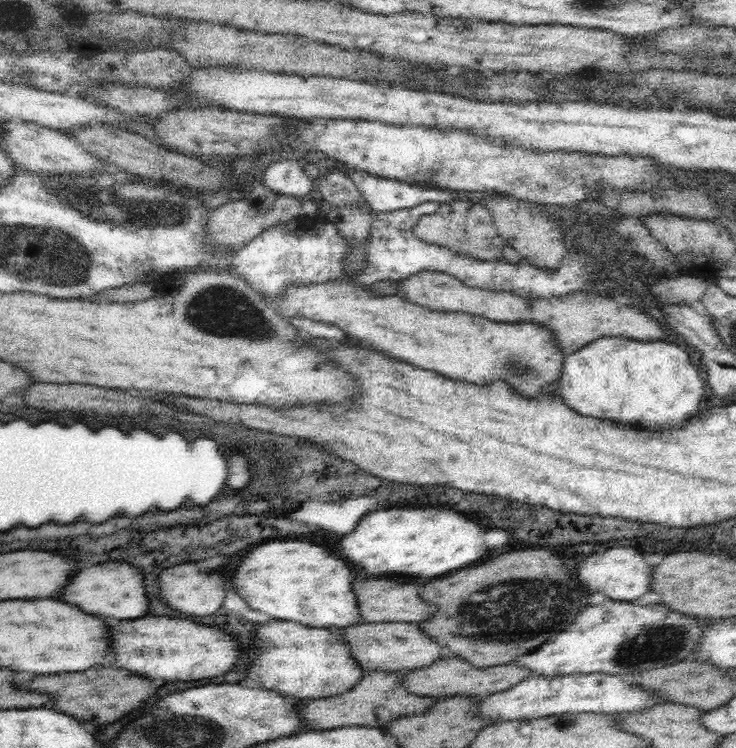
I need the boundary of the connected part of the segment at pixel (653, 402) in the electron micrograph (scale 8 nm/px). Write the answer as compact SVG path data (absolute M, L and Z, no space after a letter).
M600 338L567 356L559 380L561 401L586 418L612 420L624 428L678 430L688 424L702 400L702 379L677 344Z

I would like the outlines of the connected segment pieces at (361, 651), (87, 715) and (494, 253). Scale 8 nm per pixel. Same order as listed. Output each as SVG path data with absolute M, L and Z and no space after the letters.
M404 621L392 624L352 624L342 628L342 640L362 670L396 672L404 668L420 668L424 664L432 664L432 660L438 656L448 656L447 652L438 652L439 646L422 636L416 626L410 626Z
M90 668L84 672L64 672L62 674L50 674L50 676L36 676L34 680L18 682L14 684L20 690L26 692L42 692L52 696L54 700L54 710L64 712L66 716L72 716L86 732L94 732L98 726L114 722L118 716L128 712L130 708L138 706L144 698L148 698L156 684L150 680L144 680L140 676L134 676L133 672L124 672L124 670L114 670L114 668Z
M470 201L442 203L434 214L422 216L414 226L413 232L425 244L449 248L456 256L486 261L505 260L502 250L507 244L494 225L492 212L479 203Z

